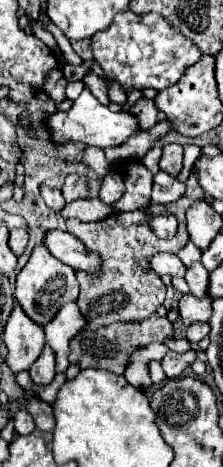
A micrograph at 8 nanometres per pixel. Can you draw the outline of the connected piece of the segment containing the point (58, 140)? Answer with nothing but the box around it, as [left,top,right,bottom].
[44,87,138,149]

